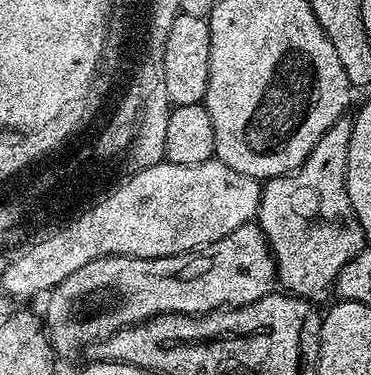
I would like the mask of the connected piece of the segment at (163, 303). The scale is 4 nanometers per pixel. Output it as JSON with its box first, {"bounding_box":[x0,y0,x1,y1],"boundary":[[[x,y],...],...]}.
{"bounding_box":[43,223,277,358],"boundary":[[[250,223],[248,225],[235,227],[235,231],[231,231],[231,235],[227,235],[223,239],[219,239],[210,245],[204,245],[201,249],[195,249],[191,253],[176,253],[170,257],[104,257],[103,259],[95,259],[91,263],[87,263],[87,267],[79,267],[79,271],[67,275],[67,279],[63,279],[63,283],[59,283],[51,290],[47,297],[49,302],[45,305],[43,320],[49,334],[49,343],[53,347],[54,354],[56,354],[58,358],[73,357],[81,348],[82,352],[86,347],[97,344],[98,341],[107,340],[115,331],[126,329],[128,325],[137,325],[140,321],[146,321],[152,317],[158,317],[160,313],[188,313],[190,315],[200,315],[203,313],[216,313],[227,308],[237,309],[241,305],[255,303],[259,299],[263,299],[268,293],[274,292],[277,284],[277,264],[273,262],[273,254],[269,251],[269,244],[265,242],[265,236],[263,235],[260,225]]]}

